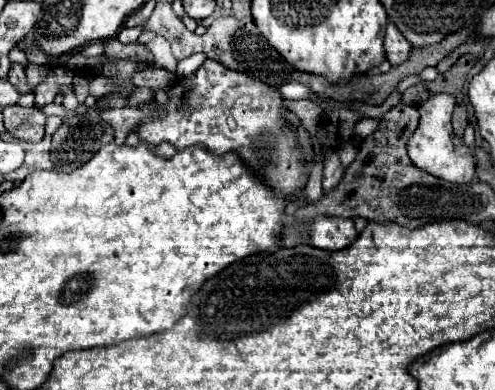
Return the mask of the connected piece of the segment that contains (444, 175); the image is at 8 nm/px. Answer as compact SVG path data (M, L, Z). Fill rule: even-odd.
M437 93L437 95L431 95L419 107L419 113L421 113L419 127L415 129L415 133L407 143L407 153L419 169L439 179L453 181L453 183L471 183L475 177L475 159L473 159L473 151L465 147L463 139L453 135L453 127L451 127L453 105L455 105L455 99L451 95Z

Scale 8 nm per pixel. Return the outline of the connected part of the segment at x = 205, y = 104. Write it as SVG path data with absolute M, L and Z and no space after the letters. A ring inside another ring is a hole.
M205 59L205 63L191 77L179 79L171 89L167 89L167 95L167 107L159 107L159 115L141 121L141 129L137 129L141 141L151 145L169 141L175 149L205 145L217 155L237 149L241 159L255 173L265 177L277 193L295 197L301 195L307 183L307 161L297 137L281 129L285 119L281 111L285 107L277 89L271 89L261 81L253 81L243 73L231 71L215 59Z

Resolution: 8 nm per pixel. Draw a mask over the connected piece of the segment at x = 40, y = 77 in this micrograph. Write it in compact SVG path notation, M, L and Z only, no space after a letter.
M30 64L28 67L26 67L27 81L31 89L34 89L46 78L47 67L48 66L38 66L35 64Z

